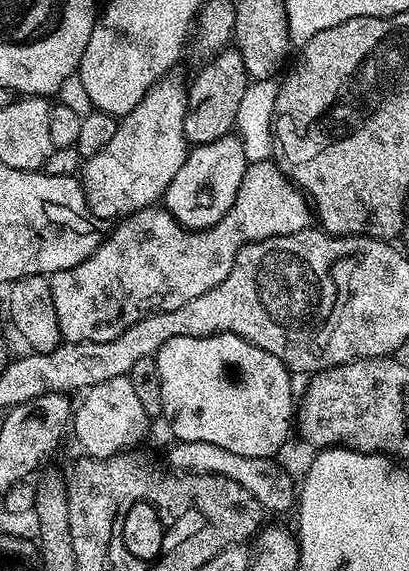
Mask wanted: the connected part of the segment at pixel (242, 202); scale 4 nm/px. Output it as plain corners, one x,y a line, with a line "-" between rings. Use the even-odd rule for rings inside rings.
273,161
251,162
247,166
240,181
240,189
236,193
236,201
232,201
232,209
228,209
228,213
224,213
224,217
220,217
220,221
216,221
216,225
206,231
192,231
182,227
170,216
169,211
158,205
134,211
117,224
119,227
111,235
109,232
103,238
96,253
92,253
72,269
64,269
49,276
52,303
55,305
61,338
68,343
112,341
120,337
124,329
136,325
147,315
180,309
180,305
188,305
188,301
200,297
200,293
216,289
216,285
220,285
220,281
224,281
224,277
232,273
232,265
244,245
300,233
307,230
311,223
310,200

